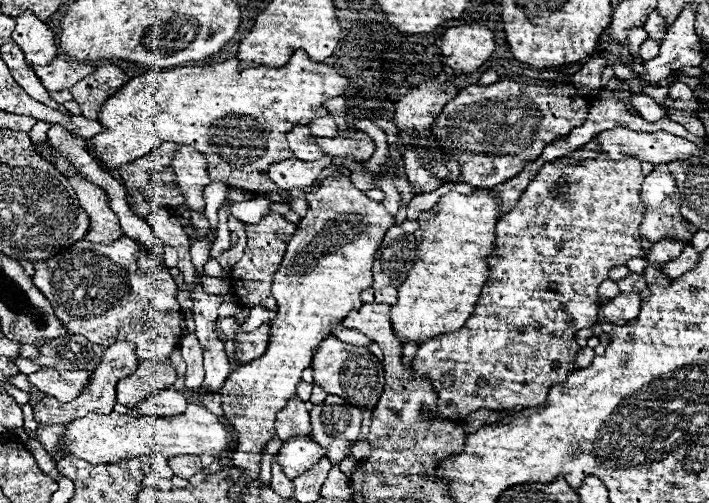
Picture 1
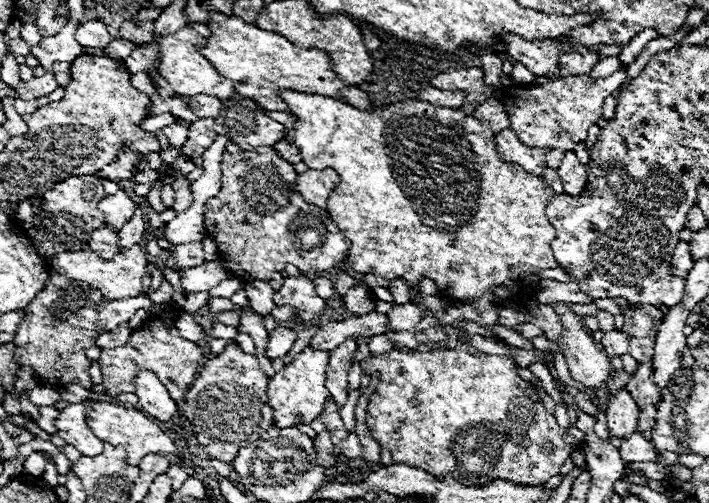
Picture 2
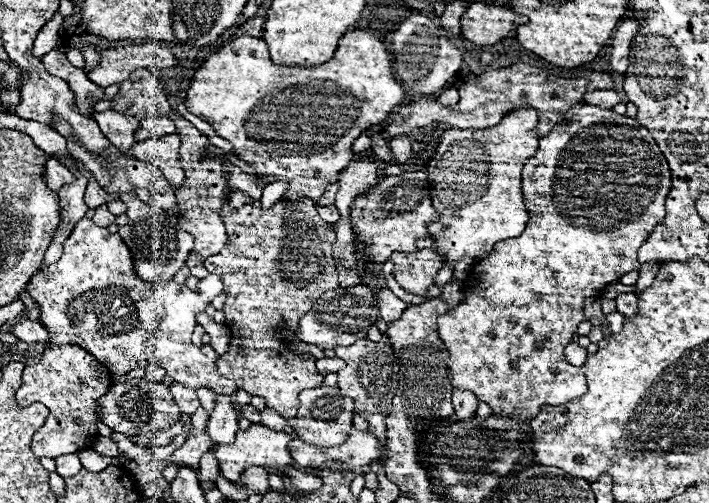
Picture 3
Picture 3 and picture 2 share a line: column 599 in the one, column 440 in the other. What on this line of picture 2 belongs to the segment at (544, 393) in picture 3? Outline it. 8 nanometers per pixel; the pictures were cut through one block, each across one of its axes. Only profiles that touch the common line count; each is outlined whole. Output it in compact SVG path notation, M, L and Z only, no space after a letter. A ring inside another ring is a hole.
M284 90L284 92L280 92L280 96L290 106L288 112L292 112L298 118L296 128L286 132L284 138L292 140L300 148L302 162L308 168L312 168L312 170L332 168L340 176L340 184L330 194L326 210L332 216L332 220L336 222L336 226L350 240L348 264L356 272L380 274L386 280L404 278L410 286L418 286L420 278L428 278L436 284L442 298L464 300L464 302L472 304L478 314L482 314L490 306L500 310L500 302L498 302L496 294L492 292L494 286L506 286L508 288L510 294L504 300L504 306L508 306L512 302L514 294L518 294L518 300L522 302L522 300L528 298L528 290L522 290L522 288L526 288L526 276L530 276L530 274L540 276L542 270L558 266L558 262L556 262L556 258L552 256L552 250L550 250L550 244L556 238L556 228L546 218L546 204L554 196L554 190L542 178L536 178L536 176L524 172L520 166L516 166L512 162L502 162L496 154L496 148L494 148L494 132L490 130L490 126L486 122L480 122L474 116L460 114L458 110L452 110L452 108L432 106L430 102L422 102L422 100L402 100L402 102L384 106L384 108L374 108L372 112L362 112L362 110L350 106L350 104L344 104L336 98L320 96L320 94L304 94L304 92L294 92L294 90Z

